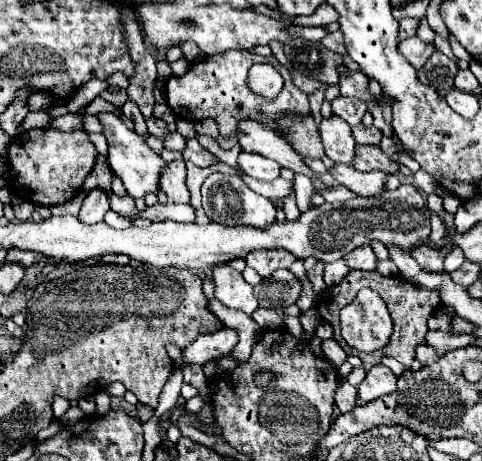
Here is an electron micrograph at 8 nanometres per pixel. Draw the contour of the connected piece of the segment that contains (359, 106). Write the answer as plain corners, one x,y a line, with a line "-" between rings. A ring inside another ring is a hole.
338,97
332,101
332,111
334,115
342,117
348,125
358,125
364,117
364,113
368,111
366,103
360,99
348,99
348,97

